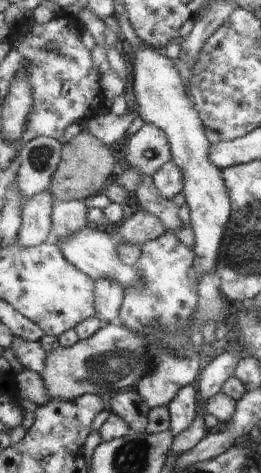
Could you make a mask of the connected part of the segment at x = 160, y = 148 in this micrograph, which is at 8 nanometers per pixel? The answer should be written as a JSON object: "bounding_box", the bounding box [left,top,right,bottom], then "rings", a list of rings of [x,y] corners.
{"bounding_box":[122,123,173,175],"rings":[[[150,123],[127,137],[122,154],[127,165],[149,175],[155,175],[173,159],[167,134]]]}

